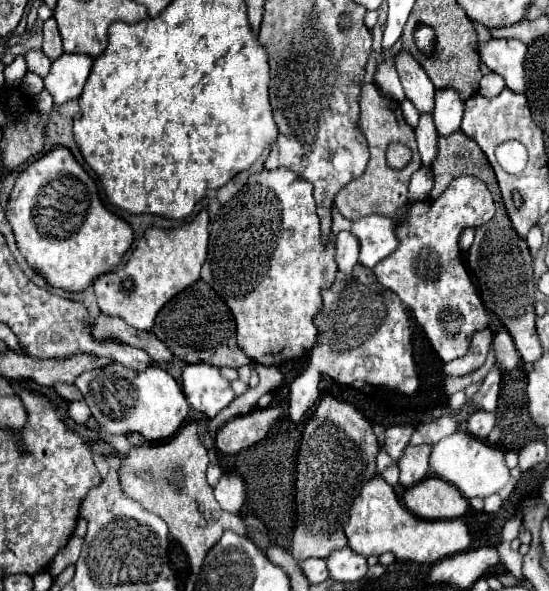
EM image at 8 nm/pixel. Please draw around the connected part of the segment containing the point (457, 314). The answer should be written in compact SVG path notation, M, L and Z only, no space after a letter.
M458 177L456 181L450 183L450 187L436 199L436 201L422 201L422 203L412 203L408 207L406 217L396 225L396 233L400 239L400 247L386 257L378 267L374 267L374 273L386 289L394 291L414 313L416 321L422 325L426 331L434 351L438 357L448 363L452 359L458 359L466 355L470 339L476 331L484 329L488 325L488 313L476 293L476 287L460 259L460 247L458 247L458 235L464 227L480 227L490 221L494 215L494 201L490 191L486 189L484 181L478 177Z

